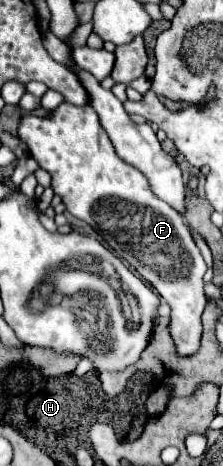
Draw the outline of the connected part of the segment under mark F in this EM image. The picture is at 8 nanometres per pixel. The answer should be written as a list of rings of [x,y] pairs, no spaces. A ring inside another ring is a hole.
[[[63,102],[59,108],[51,110],[49,116],[23,114],[17,128],[17,136],[23,144],[27,144],[29,156],[37,160],[39,168],[51,174],[51,188],[55,196],[63,200],[65,210],[75,218],[87,222],[95,232],[99,232],[103,240],[113,248],[113,252],[131,268],[135,268],[135,272],[143,280],[147,280],[159,292],[159,296],[171,306],[169,334],[175,342],[177,356],[185,358],[199,352],[203,332],[201,314],[207,304],[207,296],[203,290],[205,288],[203,274],[207,266],[183,214],[171,208],[167,202],[153,196],[153,192],[147,188],[149,186],[147,178],[115,154],[115,148],[91,106],[71,106],[69,102]]]

